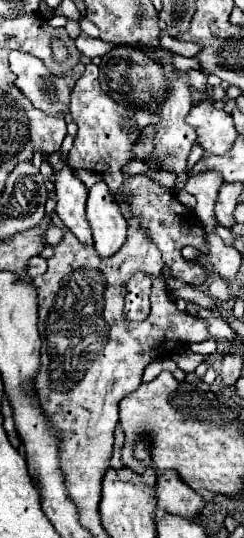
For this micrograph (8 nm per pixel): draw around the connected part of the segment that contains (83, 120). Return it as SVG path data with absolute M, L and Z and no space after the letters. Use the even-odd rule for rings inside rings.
M90 63L85 66L82 77L78 79L78 83L72 91L70 115L72 115L72 121L78 125L78 133L74 137L74 145L70 149L70 161L68 163L72 169L81 169L75 170L74 175L82 179L86 187L92 187L94 183L102 181L102 173L104 173L104 181L106 181L108 189L114 193L116 201L130 205L124 199L124 191L122 191L124 181L128 177L124 173L124 167L134 159L132 147L138 141L142 129L146 125L156 125L160 121L158 111L152 111L152 109L148 111L148 107L144 107L144 109L124 107L124 105L116 103L100 87L99 67ZM94 171L98 171L98 173L94 173Z

